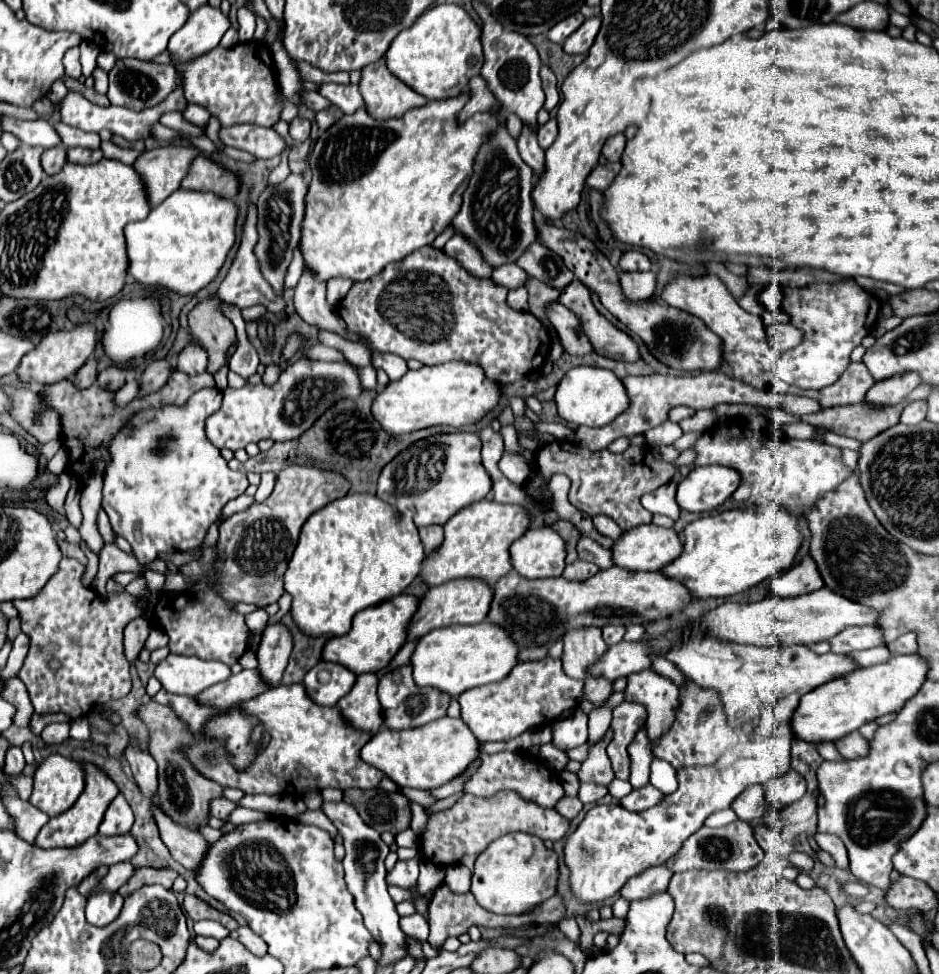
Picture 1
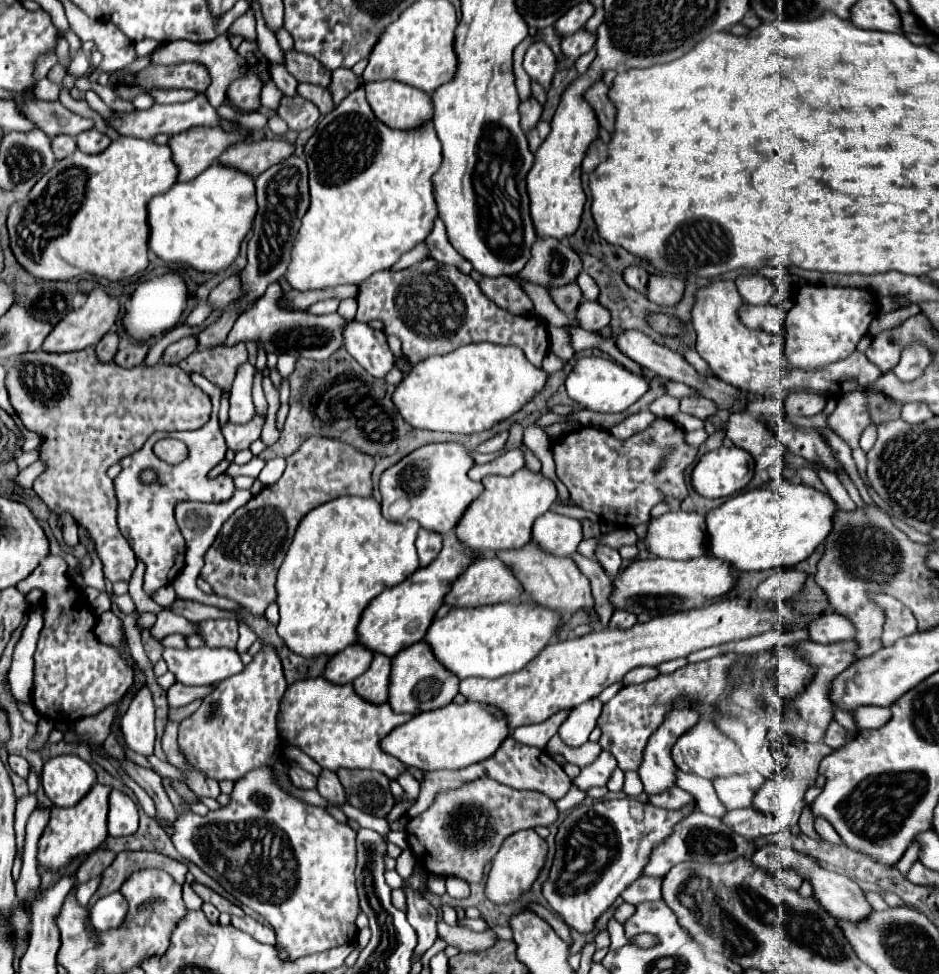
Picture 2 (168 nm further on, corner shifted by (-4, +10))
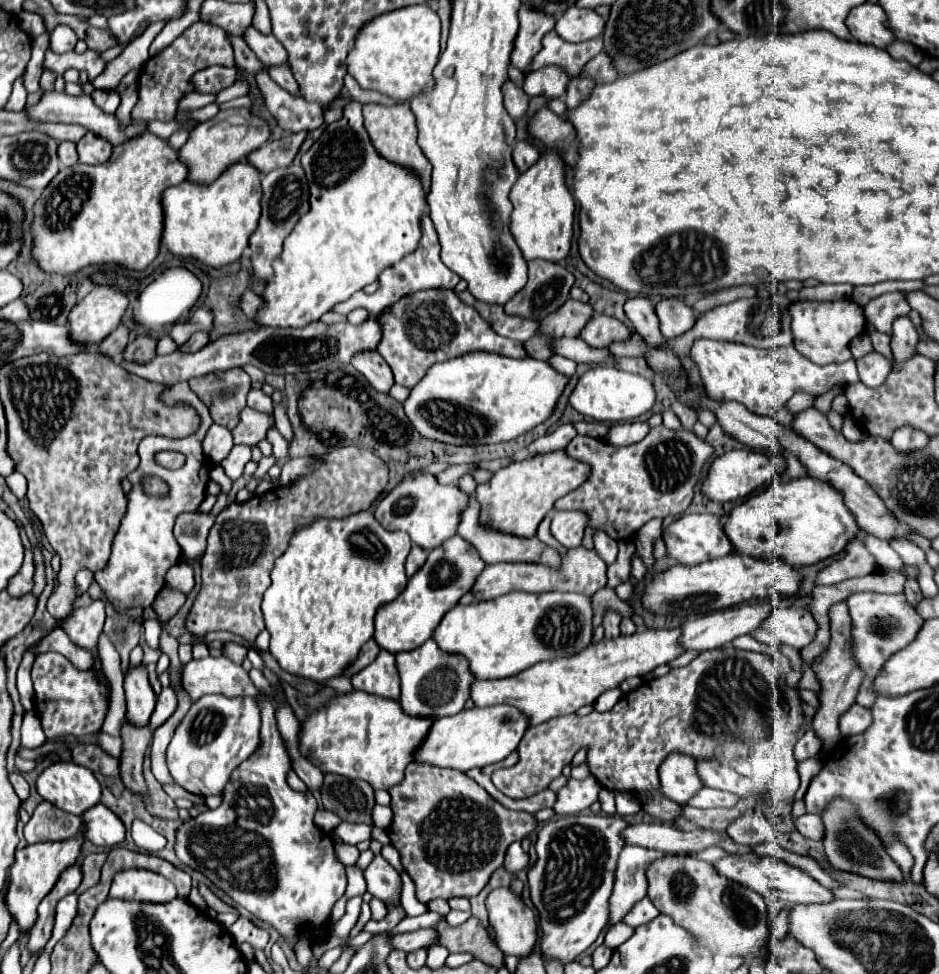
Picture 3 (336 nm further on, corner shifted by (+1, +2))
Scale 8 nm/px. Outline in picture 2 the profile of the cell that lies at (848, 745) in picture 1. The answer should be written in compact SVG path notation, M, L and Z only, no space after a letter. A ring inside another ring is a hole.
M830 721L824 737L822 737L822 743L826 743L828 747L832 749L838 749L844 745L844 737L846 737L846 729L842 729L836 721Z

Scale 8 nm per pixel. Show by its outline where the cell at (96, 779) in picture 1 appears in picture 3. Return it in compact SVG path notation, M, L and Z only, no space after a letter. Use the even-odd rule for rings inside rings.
M81 823L77 835L71 837L71 839L33 843L33 845L27 845L27 847L17 851L15 863L13 863L11 871L9 871L9 889L7 889L5 901L7 901L7 907L9 907L11 915L13 915L13 919L17 919L21 929L25 929L25 931L31 929L31 925L37 919L37 905L53 889L59 875L67 867L71 867L71 865L75 865L79 861L83 843L85 843L85 823Z

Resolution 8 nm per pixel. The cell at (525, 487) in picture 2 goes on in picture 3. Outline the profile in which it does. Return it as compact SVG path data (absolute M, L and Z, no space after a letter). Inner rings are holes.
M553 451L523 461L513 461L511 465L493 473L491 481L477 485L475 499L481 505L481 525L517 535L535 537L537 525L553 509L553 503L565 497L569 491L577 489L589 475L589 467L567 457L565 451Z

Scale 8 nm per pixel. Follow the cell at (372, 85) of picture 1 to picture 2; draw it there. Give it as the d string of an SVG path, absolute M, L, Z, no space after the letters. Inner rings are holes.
M376 81L364 87L374 115L390 129L412 131L430 121L426 93L396 81Z

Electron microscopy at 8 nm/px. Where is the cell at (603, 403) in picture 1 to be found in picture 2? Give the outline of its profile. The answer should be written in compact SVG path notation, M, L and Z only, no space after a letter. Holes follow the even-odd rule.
M582 357L566 379L566 391L576 403L580 403L586 409L602 413L622 413L648 391L648 381L642 375L628 371L610 359Z

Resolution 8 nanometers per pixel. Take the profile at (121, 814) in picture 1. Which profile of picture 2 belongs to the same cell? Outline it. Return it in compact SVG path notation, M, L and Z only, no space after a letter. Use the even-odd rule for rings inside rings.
M112 789L108 797L108 835L126 837L138 829L138 807L122 791Z

